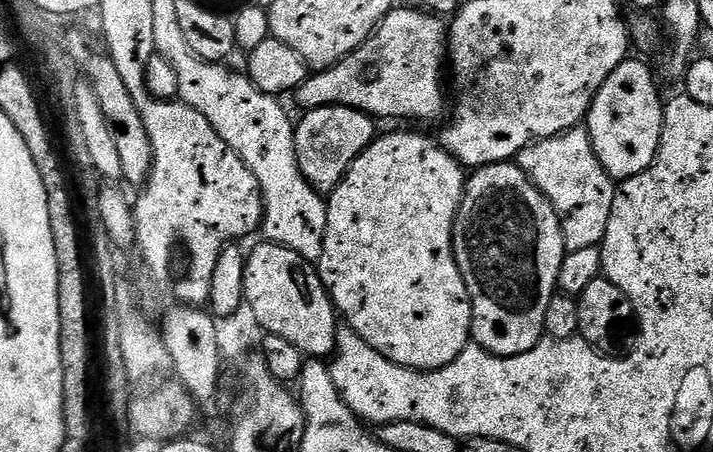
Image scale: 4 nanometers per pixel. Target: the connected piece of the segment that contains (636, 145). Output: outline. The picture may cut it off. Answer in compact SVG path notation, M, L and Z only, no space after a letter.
M635 58L623 60L618 70L602 82L602 90L598 90L588 111L586 127L598 162L613 180L634 178L654 162L664 129L664 106L651 70Z

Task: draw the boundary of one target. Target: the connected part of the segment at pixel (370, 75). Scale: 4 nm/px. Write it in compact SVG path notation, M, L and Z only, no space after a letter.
M393 8L376 27L372 37L358 46L358 50L342 58L333 68L325 68L322 78L304 80L294 93L294 99L301 104L301 109L329 108L337 104L343 108L357 108L359 112L365 112L373 118L381 116L384 120L438 119L444 112L444 92L446 96L448 28L441 17L417 8Z

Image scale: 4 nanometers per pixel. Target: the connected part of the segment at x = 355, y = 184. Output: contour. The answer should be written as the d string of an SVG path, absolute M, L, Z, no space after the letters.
M388 132L385 134L377 135L373 140L371 146L366 150L362 150L362 154L358 154L358 158L354 158L354 162L350 166L350 170L342 178L342 182L338 187L327 197L326 203L328 205L328 221L326 222L326 238L324 239L324 245L322 246L322 254L318 261L318 271L320 274L320 281L324 284L324 288L328 292L328 295L332 297L333 305L342 317L343 323L354 329L357 334L364 341L368 343L374 350L378 350L386 358L390 358L390 362L395 364L401 364L404 368L415 368L418 372L433 372L439 368L447 368L455 365L458 354L462 354L465 348L470 343L470 337L472 335L472 303L470 302L470 294L466 290L466 282L462 278L462 270L458 270L458 262L454 258L454 246L452 245L452 231L454 230L454 222L456 221L456 212L460 209L460 203L464 197L464 186L466 183L466 172L462 165L456 161L450 153L443 148L435 139L432 140L428 136L423 136L420 132Z

